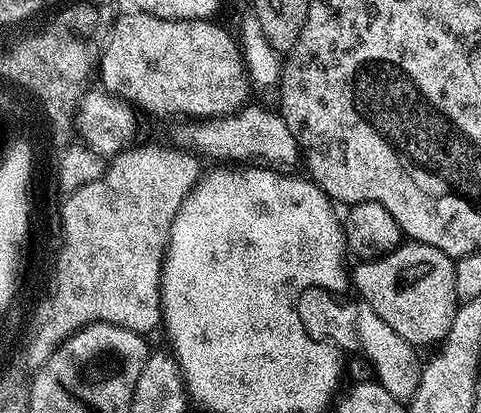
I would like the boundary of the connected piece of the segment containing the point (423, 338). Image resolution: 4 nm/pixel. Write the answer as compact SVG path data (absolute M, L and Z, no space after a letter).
M409 240L402 243L394 251L390 251L385 257L379 257L373 261L360 261L357 269L350 273L350 281L360 292L360 301L369 305L388 326L398 331L406 343L423 347L423 345L439 346L448 337L448 332L454 327L454 315L458 308L456 300L456 288L454 287L454 271L456 261L448 257L438 247L430 247L421 241Z

